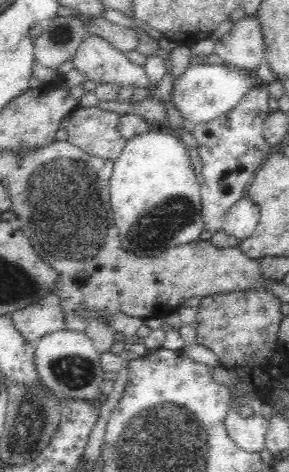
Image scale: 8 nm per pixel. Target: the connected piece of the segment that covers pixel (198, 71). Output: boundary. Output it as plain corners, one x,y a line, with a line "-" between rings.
194,62
175,82
172,102
189,126
212,122
233,110
253,87
260,86
259,82
253,80
249,74
252,72
241,70
234,65

